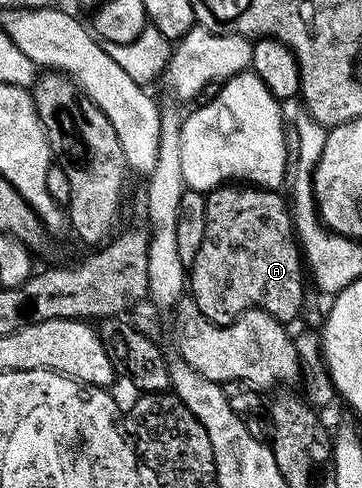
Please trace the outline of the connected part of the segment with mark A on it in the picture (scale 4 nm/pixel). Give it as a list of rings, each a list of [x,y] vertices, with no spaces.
[[[222,186],[213,189],[205,196],[205,205],[207,206],[207,230],[203,234],[203,246],[199,246],[199,254],[195,254],[195,262],[187,272],[187,288],[191,293],[194,302],[199,306],[199,310],[212,320],[214,324],[229,324],[237,316],[251,308],[258,308],[259,311],[265,311],[274,316],[275,319],[288,322],[293,320],[301,312],[301,307],[305,304],[305,280],[307,284],[307,272],[303,267],[302,249],[299,247],[298,237],[293,237],[293,220],[289,217],[289,208],[285,205],[285,200],[281,197],[282,193],[277,190],[259,188],[256,186]]]

